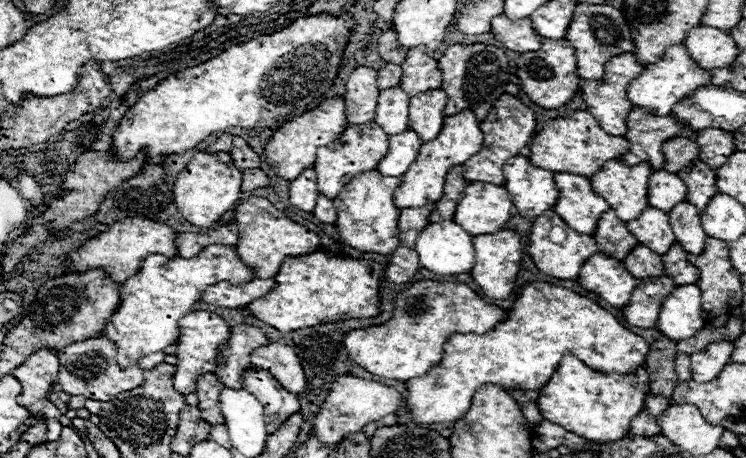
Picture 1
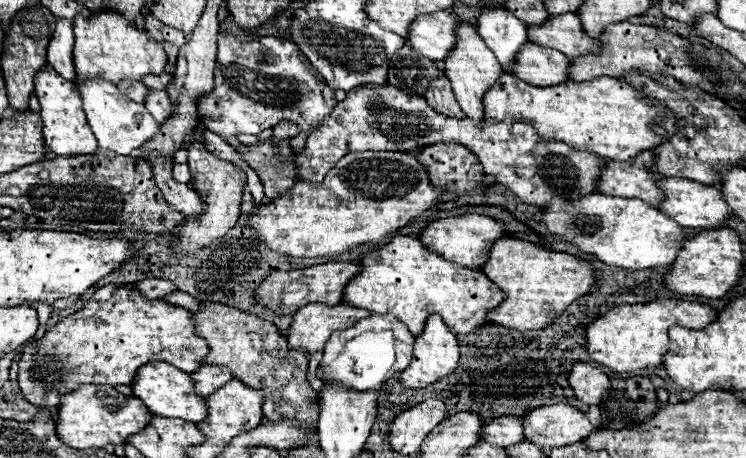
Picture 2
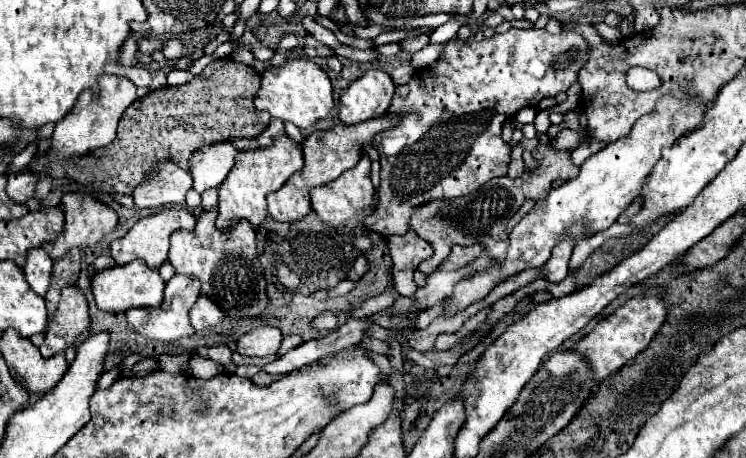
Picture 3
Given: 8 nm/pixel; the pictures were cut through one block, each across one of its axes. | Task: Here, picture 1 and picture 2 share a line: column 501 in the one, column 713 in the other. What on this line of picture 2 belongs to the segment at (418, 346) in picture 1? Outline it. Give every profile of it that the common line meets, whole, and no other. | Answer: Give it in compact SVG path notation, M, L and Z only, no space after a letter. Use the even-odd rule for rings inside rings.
M664 298L660 304L648 302L648 304L624 304L616 306L598 320L594 320L588 330L588 352L594 362L600 362L614 372L632 372L642 368L652 368L662 364L664 354L670 350L670 338L668 330L672 326L684 326L684 328L706 328L718 318L718 312L710 306L698 304L698 302L686 302L686 300L674 300Z

